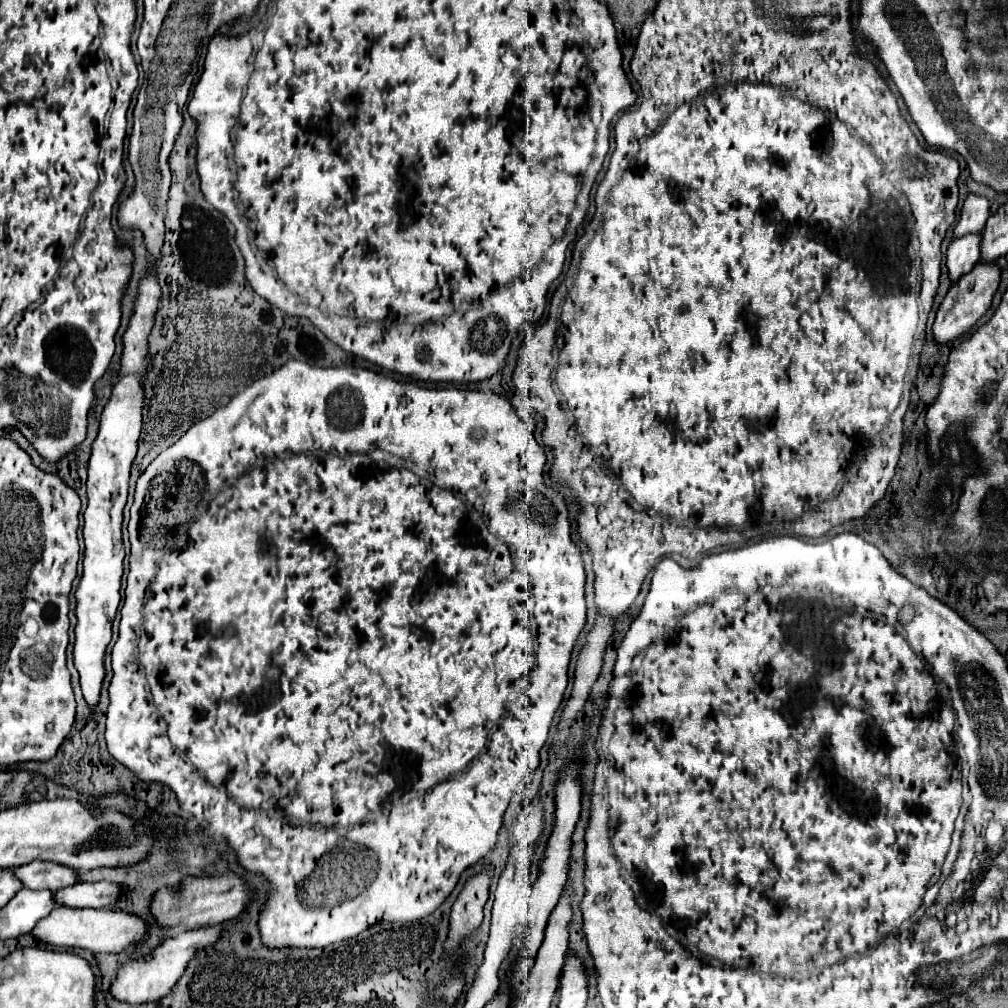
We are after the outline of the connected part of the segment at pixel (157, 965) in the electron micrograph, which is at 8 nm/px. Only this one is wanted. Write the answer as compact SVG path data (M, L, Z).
M228 924L210 926L210 928L202 928L202 930L184 930L174 936L166 936L166 940L162 944L158 944L150 956L130 958L124 966L120 966L108 992L118 1002L128 1002L134 1006L146 1004L146 1002L158 1002L160 998L164 998L172 990L176 980L182 976L186 964L194 958L196 950L214 944L214 940L218 940L222 936L222 928L228 928Z

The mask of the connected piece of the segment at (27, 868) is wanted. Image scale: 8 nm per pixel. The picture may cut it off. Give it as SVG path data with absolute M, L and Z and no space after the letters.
M30 862L30 864L18 866L18 868L8 868L8 870L14 876L18 876L18 880L22 882L24 888L30 888L30 890L48 888L48 890L56 892L58 888L78 882L72 868L54 864L54 862Z

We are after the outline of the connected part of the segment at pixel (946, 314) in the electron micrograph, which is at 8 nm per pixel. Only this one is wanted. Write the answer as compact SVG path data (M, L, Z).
M994 262L976 264L966 276L962 276L958 282L954 282L950 292L946 294L942 306L938 308L938 314L936 314L936 320L932 326L934 338L938 342L948 342L948 340L968 332L982 318L982 314L990 308L990 302L992 302L994 292L998 290L998 284L1000 284L1000 276L998 276L998 266Z

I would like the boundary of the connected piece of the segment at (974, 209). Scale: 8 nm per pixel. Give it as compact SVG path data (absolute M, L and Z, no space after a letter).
M968 194L960 212L960 222L954 228L954 238L966 236L970 232L980 232L988 216L990 216L990 202L984 196Z

